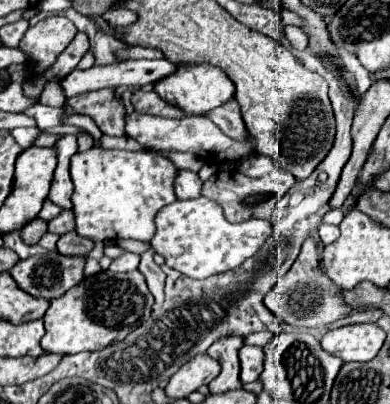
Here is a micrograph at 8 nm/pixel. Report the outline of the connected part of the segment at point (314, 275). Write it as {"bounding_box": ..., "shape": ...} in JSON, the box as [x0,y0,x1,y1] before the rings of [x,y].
{"bounding_box":[264,239,374,327],"shape":[[[314,239],[304,241],[302,251],[300,251],[298,259],[294,261],[294,265],[290,267],[290,271],[280,279],[278,285],[274,285],[274,289],[270,289],[266,293],[264,305],[280,321],[284,321],[288,325],[296,325],[296,327],[326,327],[354,311],[374,309],[374,307],[354,309],[354,307],[346,305],[346,301],[342,299],[342,291],[332,283],[332,279],[328,279],[326,273],[320,273],[320,255],[318,255]]]}

